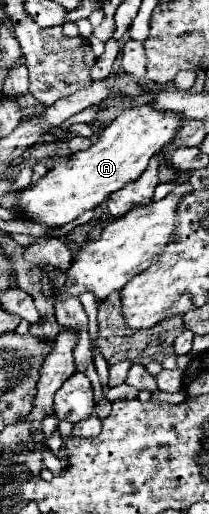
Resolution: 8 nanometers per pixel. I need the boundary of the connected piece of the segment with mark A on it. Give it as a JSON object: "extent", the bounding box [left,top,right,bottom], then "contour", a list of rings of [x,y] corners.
{"extent":[17,103,183,227],"contour":[[[153,103],[123,111],[103,129],[97,143],[59,159],[37,185],[29,185],[23,191],[23,199],[19,199],[17,213],[25,213],[47,227],[63,227],[75,221],[83,211],[97,207],[107,195],[135,181],[147,169],[149,159],[175,141],[181,125],[183,117],[179,113],[161,111]]]}

